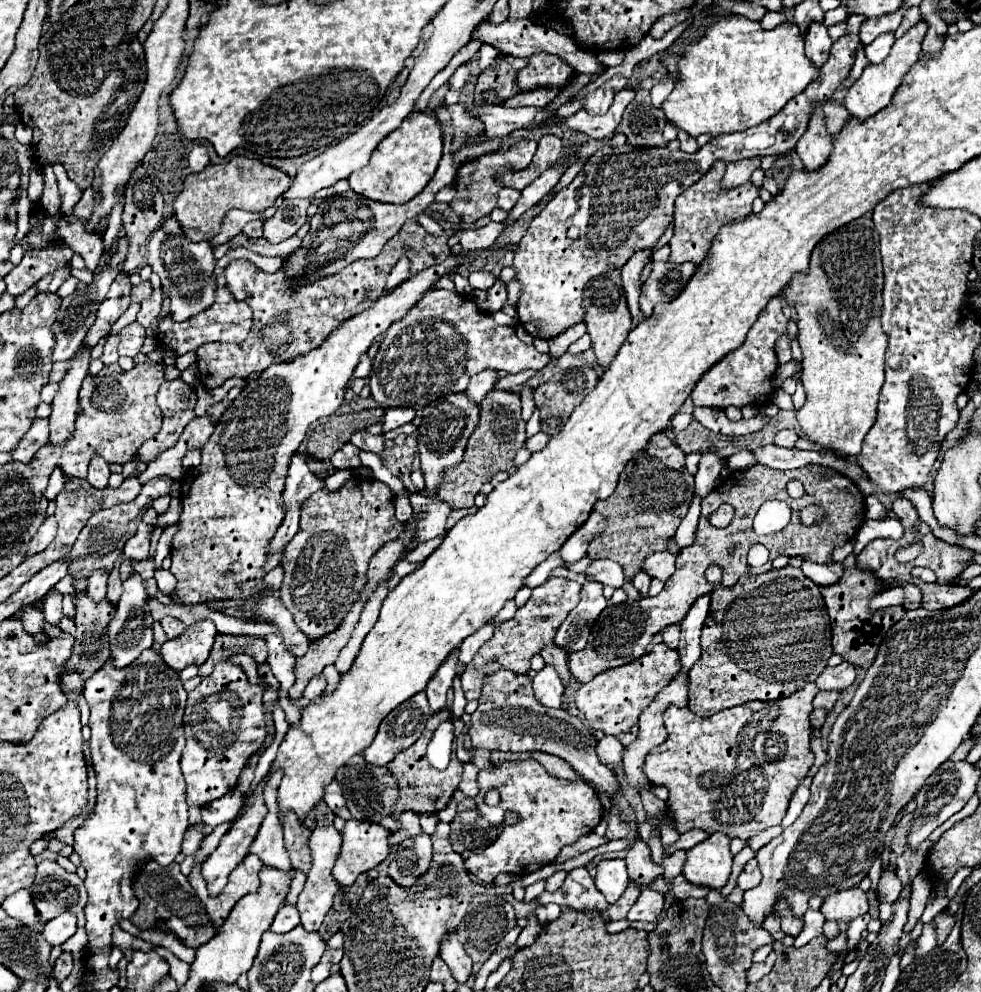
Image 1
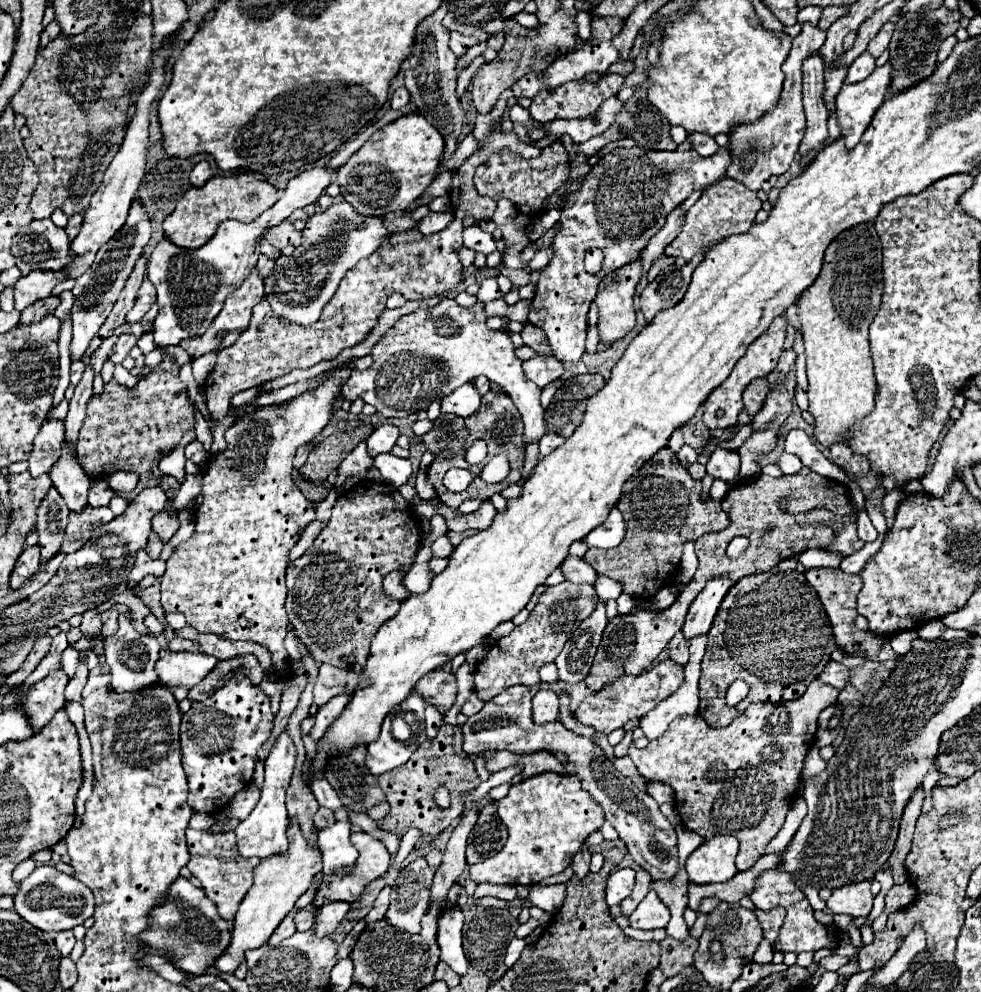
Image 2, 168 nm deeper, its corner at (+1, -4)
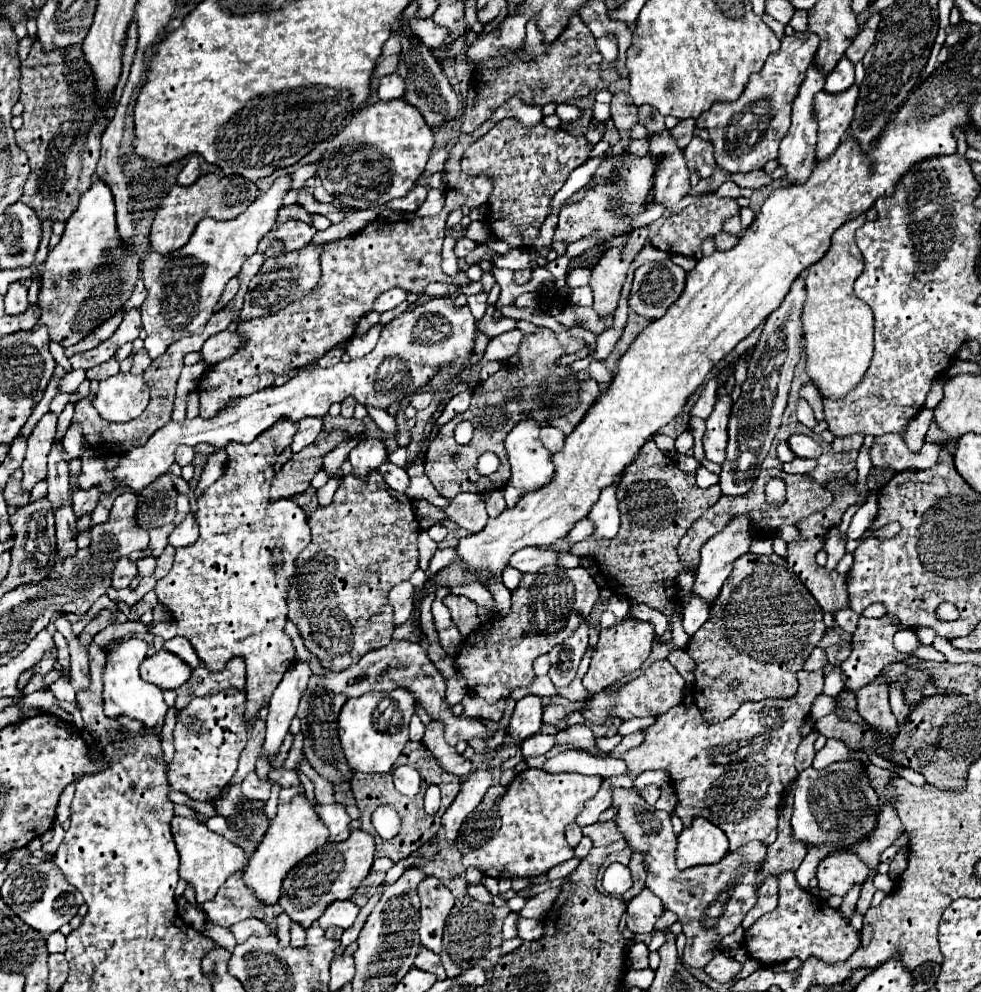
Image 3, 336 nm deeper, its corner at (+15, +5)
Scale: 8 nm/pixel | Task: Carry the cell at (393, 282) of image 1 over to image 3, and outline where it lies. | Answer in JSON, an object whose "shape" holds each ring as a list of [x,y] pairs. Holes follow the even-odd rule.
{"shape":[[[389,289],[385,293],[381,293],[377,299],[375,299],[375,305],[373,305],[373,311],[377,313],[385,313],[389,309],[395,309],[399,303],[403,303],[407,297],[407,293],[403,289]]]}

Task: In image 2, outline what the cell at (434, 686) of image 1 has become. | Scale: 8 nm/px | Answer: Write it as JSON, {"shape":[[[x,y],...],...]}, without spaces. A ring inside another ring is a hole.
{"shape":[[[435,704],[427,706],[427,710],[425,710],[425,732],[427,732],[427,738],[435,738],[441,724],[443,724],[443,712],[439,712],[439,708]]]}

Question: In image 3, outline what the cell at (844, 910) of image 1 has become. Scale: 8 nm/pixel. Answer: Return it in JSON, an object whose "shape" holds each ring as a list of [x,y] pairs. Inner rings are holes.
{"shape":[[[833,851],[817,867],[819,889],[831,895],[845,895],[853,885],[863,883],[869,875],[869,867],[853,851]]]}

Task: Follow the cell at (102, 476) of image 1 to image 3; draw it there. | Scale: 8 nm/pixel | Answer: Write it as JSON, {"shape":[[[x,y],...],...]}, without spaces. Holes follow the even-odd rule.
{"shape":[[[75,491],[73,493],[73,513],[75,517],[83,517],[83,515],[91,515],[95,511],[99,503],[99,495],[97,491]]]}

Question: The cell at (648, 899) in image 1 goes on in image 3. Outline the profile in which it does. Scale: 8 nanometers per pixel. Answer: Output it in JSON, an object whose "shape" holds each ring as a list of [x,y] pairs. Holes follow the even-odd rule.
{"shape":[[[649,889],[641,891],[627,905],[627,929],[633,933],[651,933],[655,921],[663,915],[663,903]]]}

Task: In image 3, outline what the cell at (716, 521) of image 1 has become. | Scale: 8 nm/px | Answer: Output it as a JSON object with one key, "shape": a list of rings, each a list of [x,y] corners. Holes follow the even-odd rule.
{"shape":[[[647,441],[637,459],[625,467],[621,479],[617,481],[617,499],[621,509],[621,527],[613,539],[595,539],[587,537],[583,543],[575,543],[571,553],[577,557],[591,557],[595,559],[599,571],[603,573],[605,581],[615,595],[629,599],[631,605],[647,605],[651,609],[661,611],[669,619],[667,631],[657,637],[659,643],[669,643],[671,635],[671,617],[681,607],[677,605],[677,583],[679,573],[687,571],[687,565],[677,555],[677,545],[681,535],[693,525],[693,521],[713,507],[721,497],[721,487],[713,485],[709,489],[701,489],[695,483],[695,475],[677,469],[675,461],[663,455],[655,441]]]}

